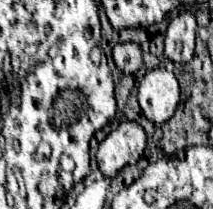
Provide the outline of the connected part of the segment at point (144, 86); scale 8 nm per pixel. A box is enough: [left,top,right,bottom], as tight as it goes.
[138,67,180,123]

